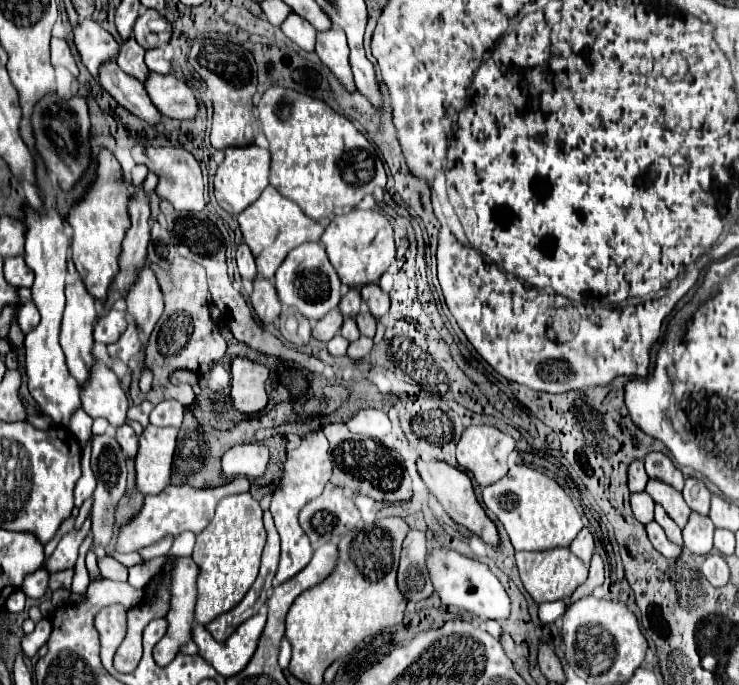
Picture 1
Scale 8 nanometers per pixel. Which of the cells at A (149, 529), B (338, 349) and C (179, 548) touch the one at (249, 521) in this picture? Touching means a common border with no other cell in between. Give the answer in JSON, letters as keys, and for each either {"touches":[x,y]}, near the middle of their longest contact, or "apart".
{"A":{"touches":[217,506]},"B":"apart","C":{"touches":[193,546]}}

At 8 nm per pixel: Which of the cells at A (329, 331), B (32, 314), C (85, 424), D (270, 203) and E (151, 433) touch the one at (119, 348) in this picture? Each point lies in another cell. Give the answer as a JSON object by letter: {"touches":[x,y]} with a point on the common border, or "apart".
{"A":"apart","B":"apart","C":"apart","D":"apart","E":"apart"}

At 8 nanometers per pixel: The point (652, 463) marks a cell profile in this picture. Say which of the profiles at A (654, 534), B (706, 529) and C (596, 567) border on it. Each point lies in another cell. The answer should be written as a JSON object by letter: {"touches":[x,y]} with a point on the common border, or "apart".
{"A":"apart","B":"apart","C":"apart"}

